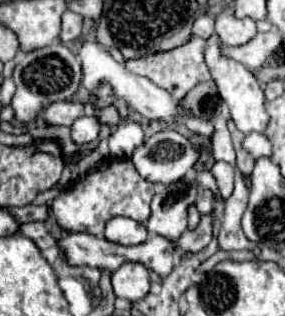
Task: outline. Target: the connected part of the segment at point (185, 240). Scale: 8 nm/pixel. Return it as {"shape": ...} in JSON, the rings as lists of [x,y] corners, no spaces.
{"shape":[[[213,211],[207,215],[201,215],[201,223],[195,231],[185,231],[177,239],[177,253],[187,253],[187,251],[201,251],[213,237]]]}

